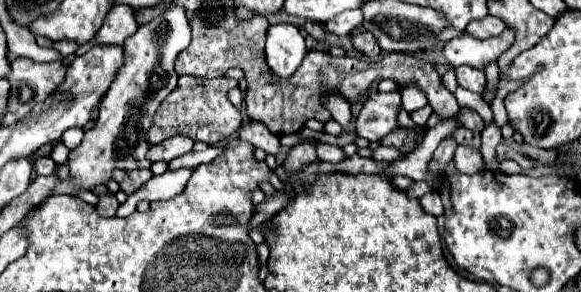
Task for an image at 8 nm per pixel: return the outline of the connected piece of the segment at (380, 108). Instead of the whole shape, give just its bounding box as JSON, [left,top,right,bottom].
[357,92,401,142]

